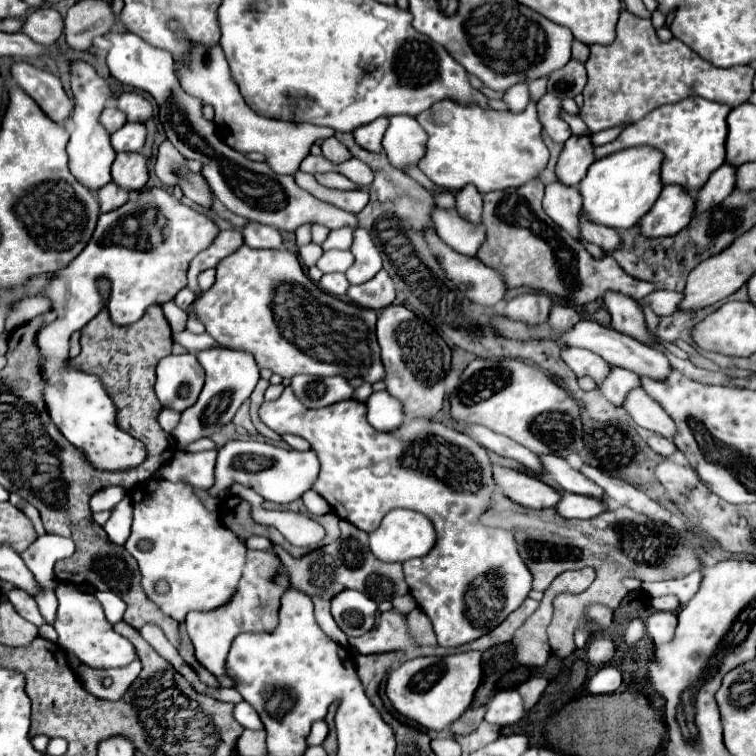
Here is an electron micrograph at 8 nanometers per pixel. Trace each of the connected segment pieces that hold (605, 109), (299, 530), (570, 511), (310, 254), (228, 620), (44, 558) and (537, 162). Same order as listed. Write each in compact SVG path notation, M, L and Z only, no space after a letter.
M627 9L619 15L615 41L611 45L591 45L591 55L585 67L589 81L583 91L581 119L591 133L637 123L653 109L677 103L691 95L725 103L729 107L739 107L753 95L755 71L749 65L719 69L675 37L671 41L661 41L651 19L641 19Z
M233 483L233 487L229 491L251 503L251 515L257 523L275 527L289 543L293 543L297 547L317 545L325 537L325 529L307 515L293 513L293 511L265 509L263 497L259 497L249 487Z
M565 493L559 505L555 507L559 515L567 519L591 519L603 511L607 511L607 503L589 495L575 495L575 493Z
M307 243L307 245L301 245L301 247L299 247L299 257L301 257L301 261L305 263L305 267L315 265L315 261L317 261L321 255L323 255L323 249L321 249L321 245L317 245L317 243Z
M247 551L245 573L237 593L233 595L231 603L215 609L215 611L191 611L185 619L187 633L195 647L197 661L207 667L217 677L225 675L225 659L231 649L231 643L241 633L269 633L278 624L279 601L285 593L283 587L273 583L275 569L283 569L279 559L267 551Z
M41 535L35 543L31 543L21 553L21 559L25 561L27 569L33 573L35 581L41 587L41 591L35 595L35 601L47 623L53 623L57 613L57 597L55 597L57 581L55 581L53 565L55 561L63 557L71 557L73 553L75 553L75 543L59 535Z
M445 99L417 115L417 121L429 135L427 153L419 169L437 187L449 191L459 191L467 183L475 185L479 193L521 187L529 179L535 179L549 159L549 151L541 139L535 101L529 101L523 113L505 113L483 111L477 105L463 107Z

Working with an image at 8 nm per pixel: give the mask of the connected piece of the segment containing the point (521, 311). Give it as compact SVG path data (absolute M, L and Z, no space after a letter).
M521 293L505 303L505 315L515 321L541 323L549 317L551 297L545 293Z

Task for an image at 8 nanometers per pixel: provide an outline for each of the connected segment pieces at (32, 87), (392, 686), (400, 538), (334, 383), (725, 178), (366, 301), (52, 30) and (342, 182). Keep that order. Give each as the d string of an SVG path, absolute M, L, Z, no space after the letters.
M15 61L11 65L11 75L17 81L17 85L41 107L41 111L49 119L53 119L59 125L67 125L73 101L63 89L61 79L25 61Z
M465 651L447 657L417 657L393 669L387 679L387 697L391 705L419 725L443 731L467 711L481 683L481 651Z
M395 509L395 511L389 511L389 515L385 515L379 529L369 533L369 545L375 557L381 561L387 561L387 563L407 561L411 557L423 557L431 551L431 547L435 545L435 529L433 529L433 523L427 521L423 513L417 513L411 509Z
M297 375L291 379L295 395L309 409L329 407L339 401L353 397L353 387L345 377L315 377L315 375Z
M723 163L719 169L711 173L709 181L697 193L695 215L711 209L713 205L719 205L735 189L735 171L737 169L733 165Z
M381 269L371 281L349 287L347 295L359 307L379 311L379 309L383 309L395 301L395 283L387 275L387 271Z
M39 7L23 23L23 33L29 35L35 43L43 43L45 47L49 47L63 33L63 17L53 7Z
M317 173L315 179L329 189L357 189L355 183L351 183L349 179L345 179L339 173Z

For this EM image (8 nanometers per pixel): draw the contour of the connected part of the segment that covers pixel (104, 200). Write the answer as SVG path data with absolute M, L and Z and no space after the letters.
M111 181L111 183L103 185L103 187L97 191L97 199L99 199L101 211L107 213L107 211L113 211L115 207L125 205L125 203L129 201L129 191L123 189L123 187L119 187L119 185L115 185L115 183Z

